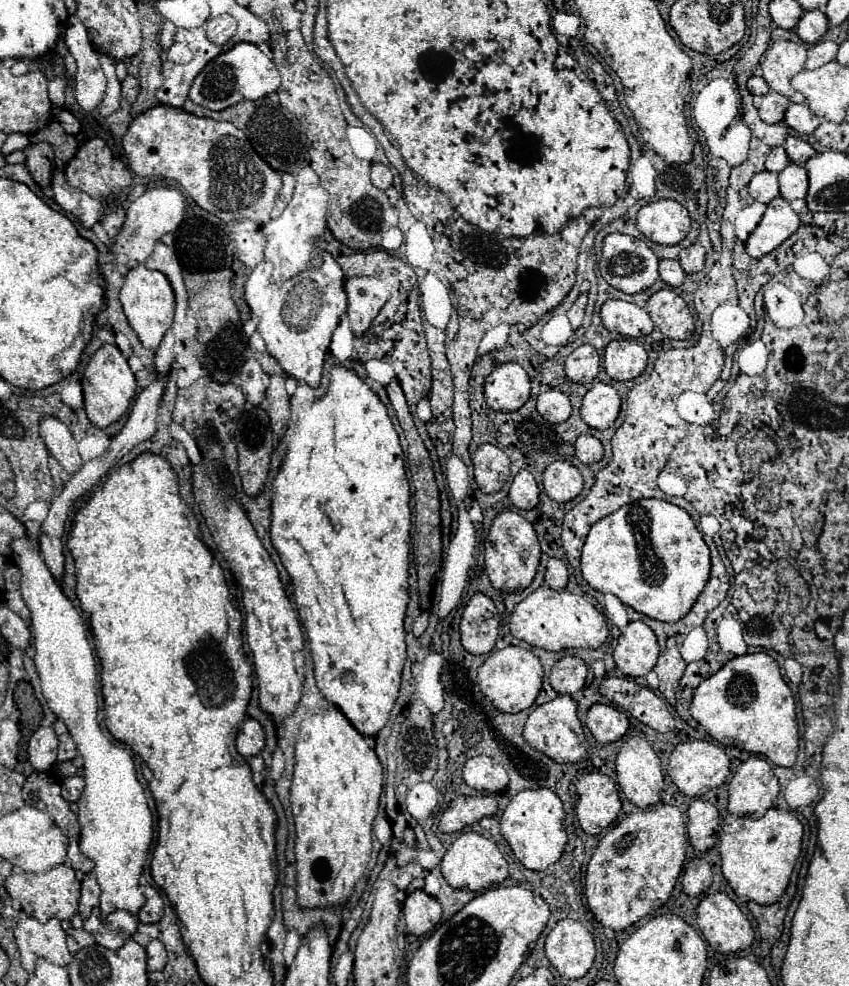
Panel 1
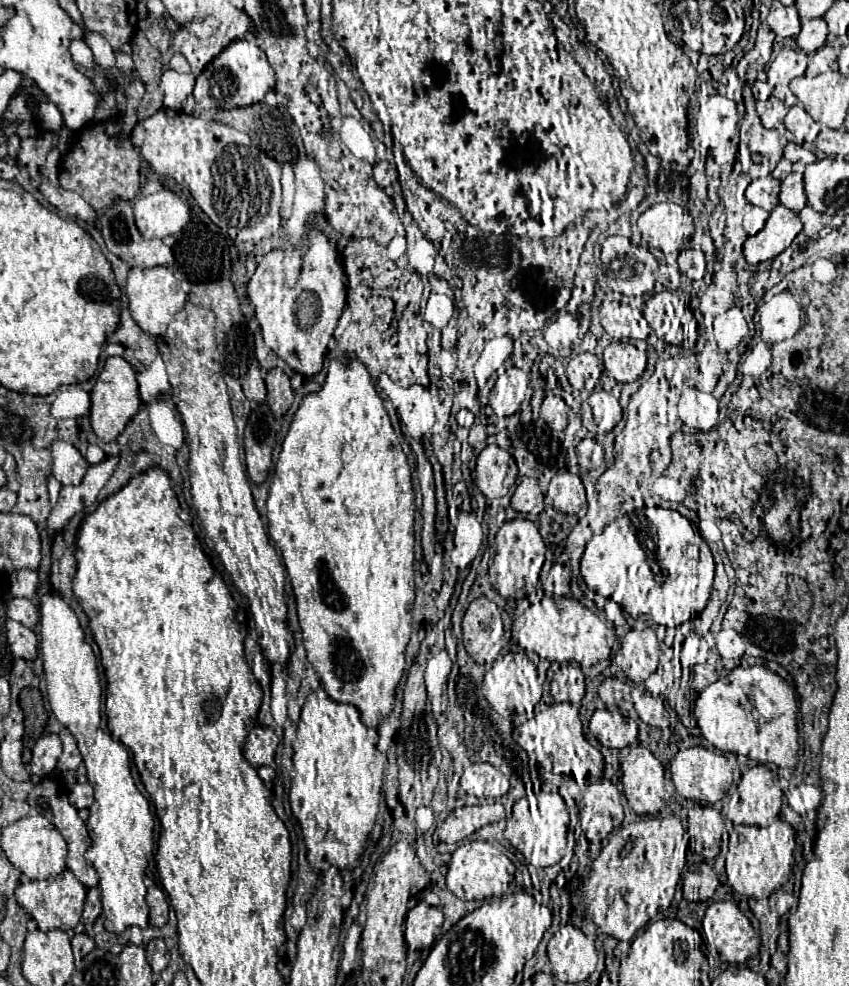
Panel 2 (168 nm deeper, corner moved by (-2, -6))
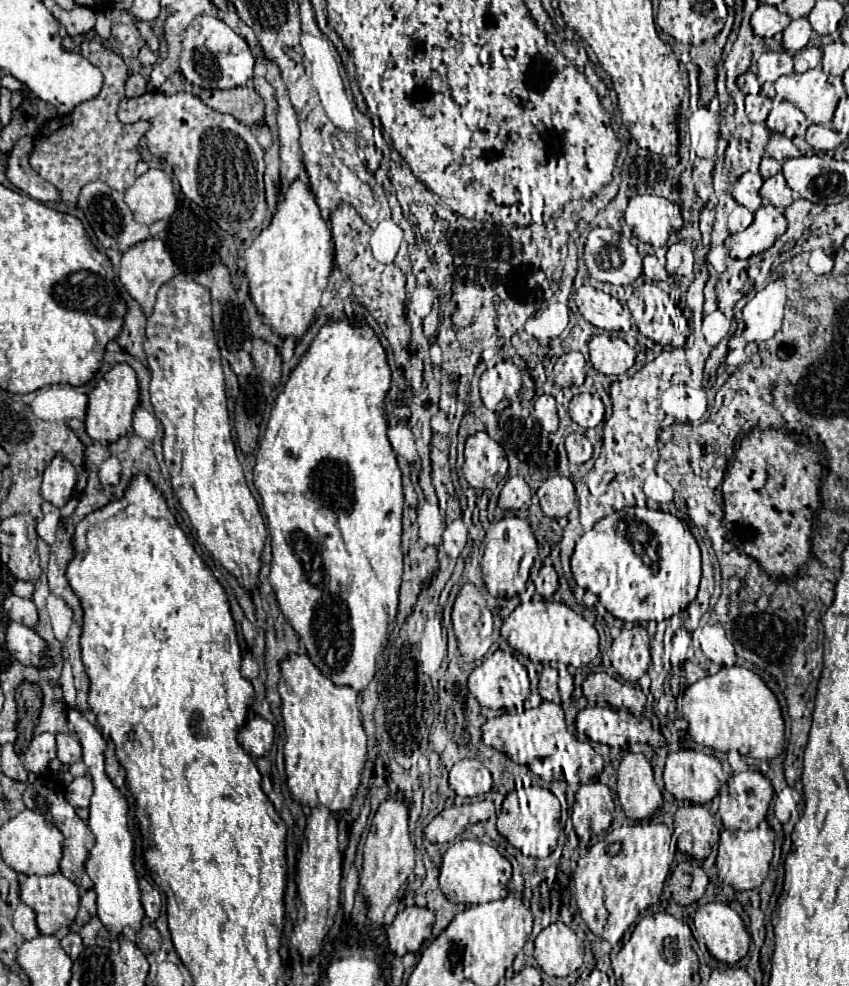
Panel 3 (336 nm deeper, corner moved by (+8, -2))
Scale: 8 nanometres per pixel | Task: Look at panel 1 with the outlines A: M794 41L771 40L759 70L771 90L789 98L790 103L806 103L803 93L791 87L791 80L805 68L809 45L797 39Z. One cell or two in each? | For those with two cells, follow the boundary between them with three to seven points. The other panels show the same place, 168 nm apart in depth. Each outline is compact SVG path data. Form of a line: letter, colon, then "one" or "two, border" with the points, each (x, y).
A: one

